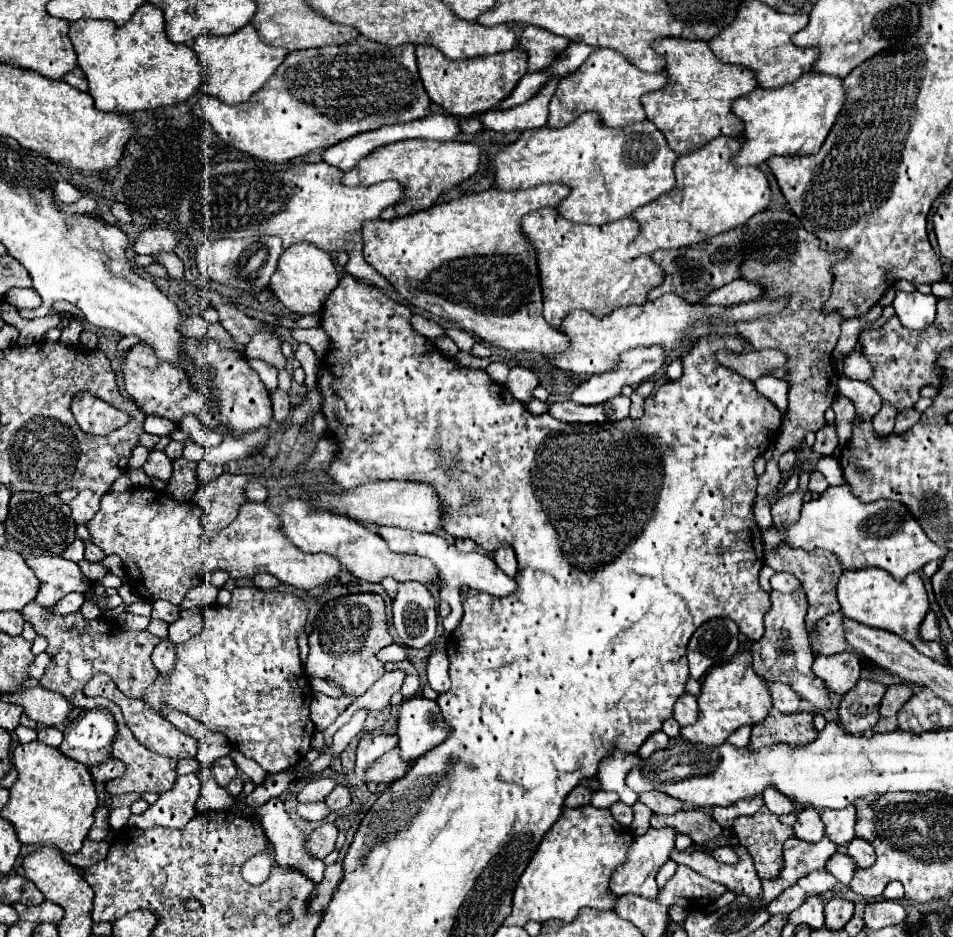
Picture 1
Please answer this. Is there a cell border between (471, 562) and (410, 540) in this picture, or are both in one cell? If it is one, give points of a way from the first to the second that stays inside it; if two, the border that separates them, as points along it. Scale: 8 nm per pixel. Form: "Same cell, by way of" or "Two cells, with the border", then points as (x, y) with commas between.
Same cell, by way of (440, 553)

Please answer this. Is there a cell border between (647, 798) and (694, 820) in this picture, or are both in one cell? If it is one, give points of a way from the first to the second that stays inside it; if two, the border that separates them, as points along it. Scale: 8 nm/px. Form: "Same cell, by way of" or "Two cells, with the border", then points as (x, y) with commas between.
Two cells, with the border (654, 814), (659, 816), (670, 816), (679, 813), (680, 811), (683, 811), (687, 806)

